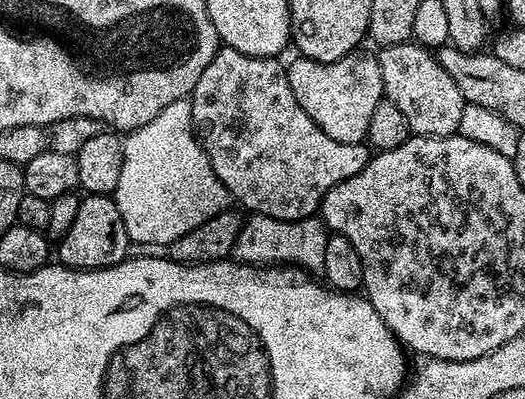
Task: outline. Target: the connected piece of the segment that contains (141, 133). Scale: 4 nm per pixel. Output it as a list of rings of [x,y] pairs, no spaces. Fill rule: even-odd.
[[[190,97],[173,100],[149,124],[123,138],[121,180],[113,195],[132,243],[165,248],[197,224],[205,224],[229,206],[227,189],[217,180],[191,129]]]

